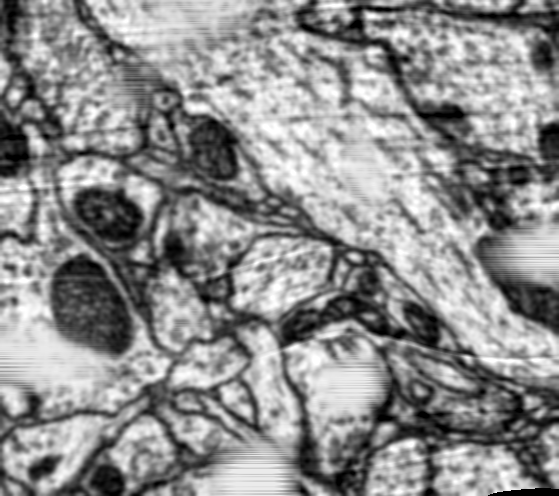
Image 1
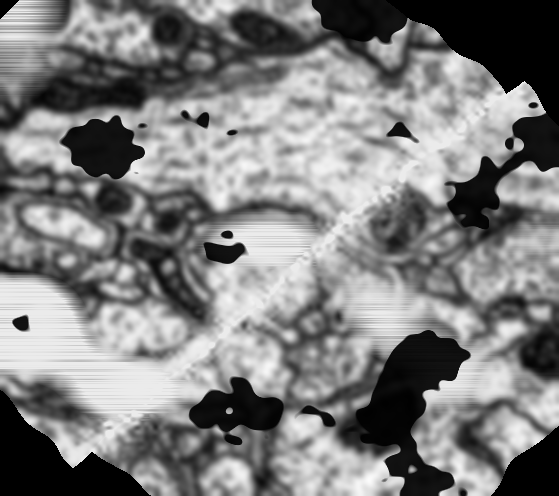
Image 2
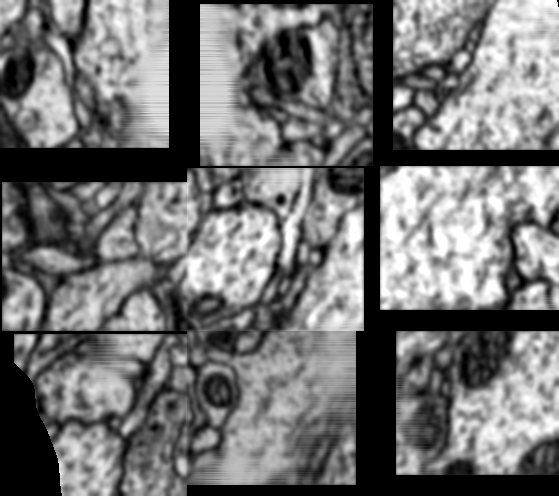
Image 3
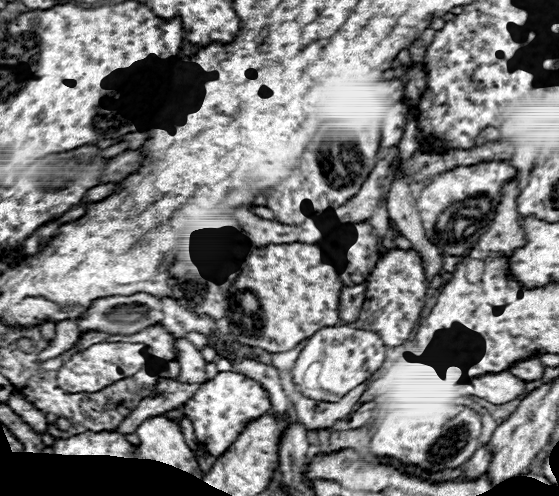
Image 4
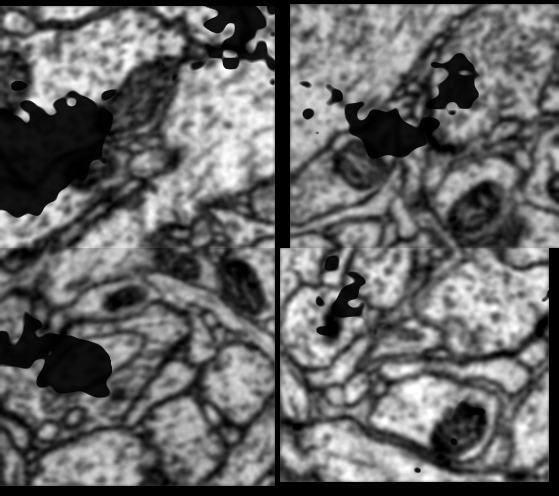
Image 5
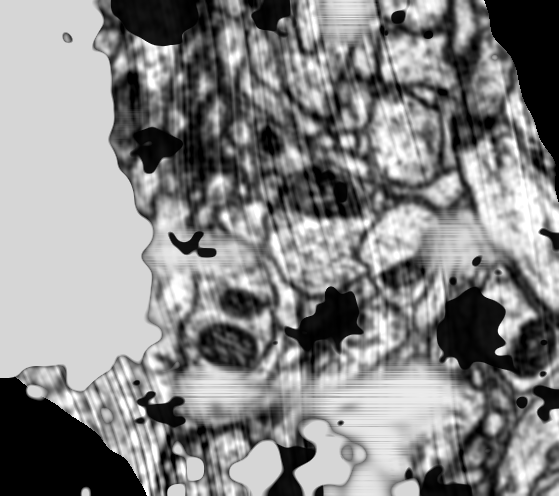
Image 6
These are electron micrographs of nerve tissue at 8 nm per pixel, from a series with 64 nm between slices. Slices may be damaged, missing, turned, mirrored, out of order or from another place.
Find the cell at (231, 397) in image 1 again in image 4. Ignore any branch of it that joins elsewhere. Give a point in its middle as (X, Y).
(316, 416)

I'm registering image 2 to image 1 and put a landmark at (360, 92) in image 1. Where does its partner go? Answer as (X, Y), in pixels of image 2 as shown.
(322, 77)

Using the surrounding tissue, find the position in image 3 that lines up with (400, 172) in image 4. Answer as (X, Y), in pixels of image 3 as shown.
(348, 114)

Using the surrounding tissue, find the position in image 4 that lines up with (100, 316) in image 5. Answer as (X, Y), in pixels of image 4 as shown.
(105, 324)

